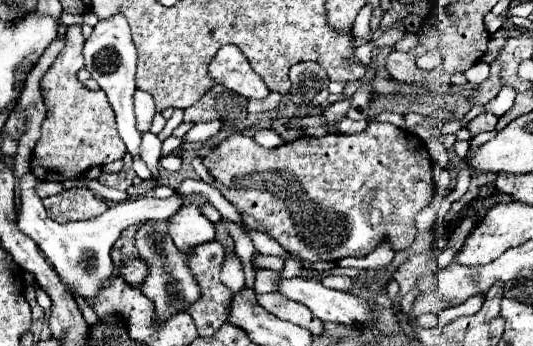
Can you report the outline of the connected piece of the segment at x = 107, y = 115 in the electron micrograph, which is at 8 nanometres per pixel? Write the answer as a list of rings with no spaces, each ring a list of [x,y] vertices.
[[[74,24],[66,28],[66,44],[50,70],[42,78],[42,98],[48,108],[48,116],[42,124],[42,136],[32,152],[32,172],[40,180],[64,182],[84,176],[92,166],[104,166],[124,158],[126,146],[122,144],[114,110],[102,90],[88,90],[80,84],[76,74],[84,68],[82,56],[82,26]]]

